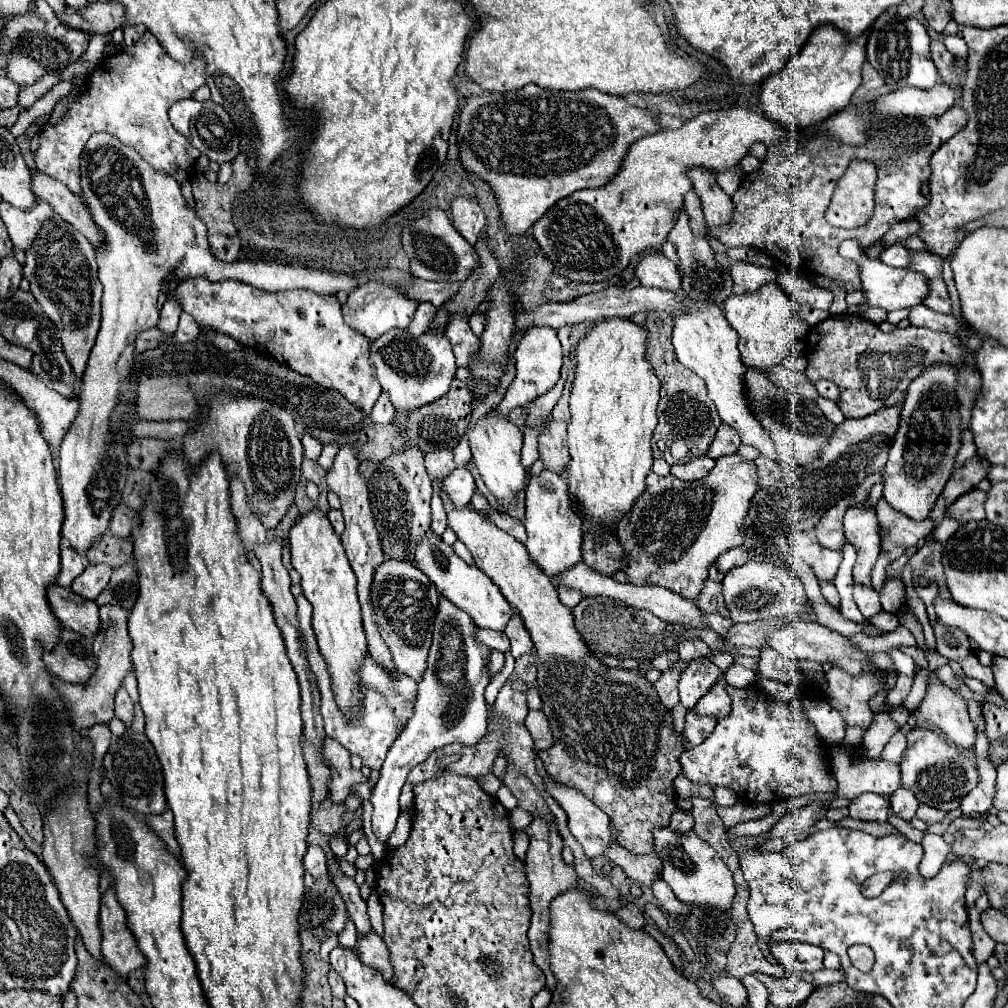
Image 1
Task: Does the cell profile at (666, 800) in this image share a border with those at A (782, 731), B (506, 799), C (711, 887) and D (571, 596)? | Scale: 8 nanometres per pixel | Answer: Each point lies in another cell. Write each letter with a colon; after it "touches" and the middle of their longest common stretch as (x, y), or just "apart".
A: touches (679, 757)
B: apart
C: touches (652, 834)
D: touches (560, 600)

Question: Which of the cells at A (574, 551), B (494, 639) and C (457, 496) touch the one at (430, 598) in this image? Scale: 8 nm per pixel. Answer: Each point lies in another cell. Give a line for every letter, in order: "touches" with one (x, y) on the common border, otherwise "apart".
A: apart
B: apart
C: apart

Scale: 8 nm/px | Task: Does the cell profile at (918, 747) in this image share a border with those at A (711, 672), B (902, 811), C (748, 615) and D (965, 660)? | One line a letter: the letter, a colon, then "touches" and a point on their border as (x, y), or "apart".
A: apart
B: touches (912, 793)
C: apart
D: apart

